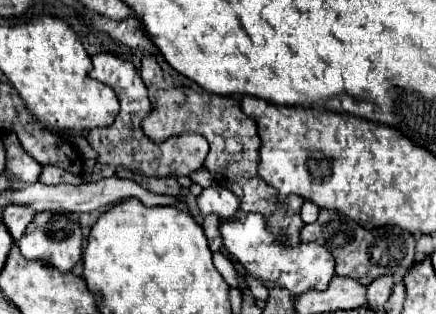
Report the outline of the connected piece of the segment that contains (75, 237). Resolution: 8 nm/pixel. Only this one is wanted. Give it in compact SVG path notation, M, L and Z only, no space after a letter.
M62 211L36 213L36 217L26 227L24 235L16 241L16 245L24 259L36 259L46 265L52 265L62 273L68 273L82 259L82 233L78 225L78 215Z

